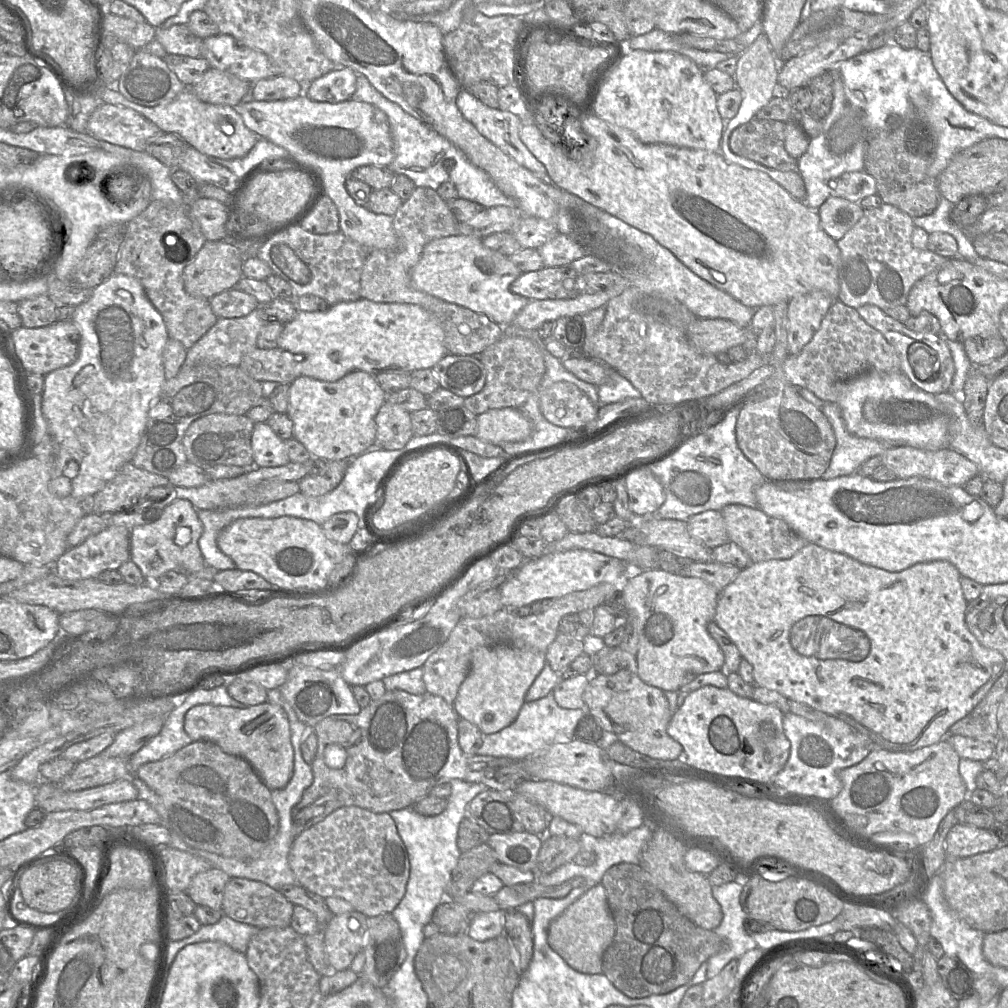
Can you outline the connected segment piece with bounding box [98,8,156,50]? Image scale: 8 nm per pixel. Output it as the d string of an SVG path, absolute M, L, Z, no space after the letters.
M102 8L100 29L98 34L99 45L103 33L111 33L117 39L127 43L134 50L142 49L155 39L156 28L150 23L137 22L130 18L115 15Z

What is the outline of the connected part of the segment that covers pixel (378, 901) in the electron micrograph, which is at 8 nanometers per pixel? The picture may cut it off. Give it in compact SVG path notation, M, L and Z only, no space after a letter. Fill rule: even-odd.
M356 806L342 807L298 834L288 862L301 886L322 898L342 898L353 906L354 911L366 917L393 912L405 894L409 879L408 852L390 814L374 813Z

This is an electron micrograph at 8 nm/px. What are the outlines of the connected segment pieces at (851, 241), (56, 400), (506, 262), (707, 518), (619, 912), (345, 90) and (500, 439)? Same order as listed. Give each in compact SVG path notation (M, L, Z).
M893 205L864 210L861 219L837 241L841 252L837 301L854 309L873 304L883 311L905 306L916 282L949 259L912 245L913 218Z
M113 273L108 279L92 289L89 300L75 308L72 321L81 335L79 355L73 364L54 370L44 377L42 412L49 432L57 443L57 456L52 468L52 477L67 477L71 481L71 495L79 500L90 500L126 463L131 462L140 444L146 428L149 410L167 381L163 366L163 350L170 337L162 315L147 297L140 281L132 276L118 273Z
M452 235L425 245L412 271L411 282L419 291L486 315L498 325L507 327L530 301L510 290L512 282L521 274L508 256L486 247L481 238Z
M707 510L689 517L687 529L694 539L711 550L729 541L725 522L719 510Z
M617 863L603 875L608 904L615 921L615 935L602 957L602 973L630 998L667 994L688 983L702 963L728 950L728 941L713 930L706 930L684 916L676 905L655 885L651 875L640 864Z
M337 65L336 69L311 82L307 96L319 102L343 102L354 94L356 81L357 74L353 69Z
M517 408L492 409L477 416L475 436L487 443L520 442L532 432L532 422Z

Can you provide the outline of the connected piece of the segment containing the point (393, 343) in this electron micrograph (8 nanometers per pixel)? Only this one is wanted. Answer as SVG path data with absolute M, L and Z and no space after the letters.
M367 299L340 302L324 311L298 311L295 318L284 324L277 340L277 348L300 355L295 364L295 375L308 376L325 382L335 382L353 371L372 375L383 372L412 373L432 369L448 352L444 332L437 320L425 309L409 303L380 303Z

